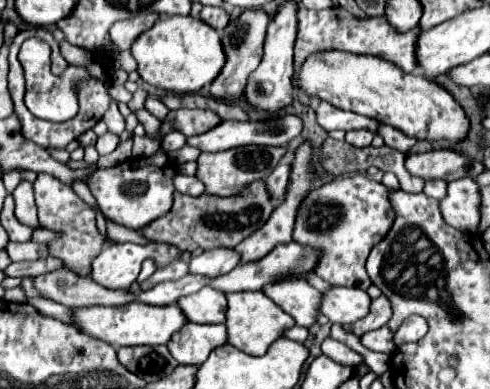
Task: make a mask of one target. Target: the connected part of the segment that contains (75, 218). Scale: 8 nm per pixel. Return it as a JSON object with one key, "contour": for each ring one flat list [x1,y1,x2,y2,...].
{"contour":[[45,172,37,174,33,188,35,188,37,210,39,210,39,224,49,230,59,230,55,226,59,226,59,222,61,222,59,232,63,236,59,240,49,242,49,254,61,258,65,268,69,268,77,274,83,274,83,276,89,274,91,262,103,250,103,240,105,240,105,236,101,236,95,228,95,212,75,194,75,190,69,184,61,184,55,176,49,176]]}

